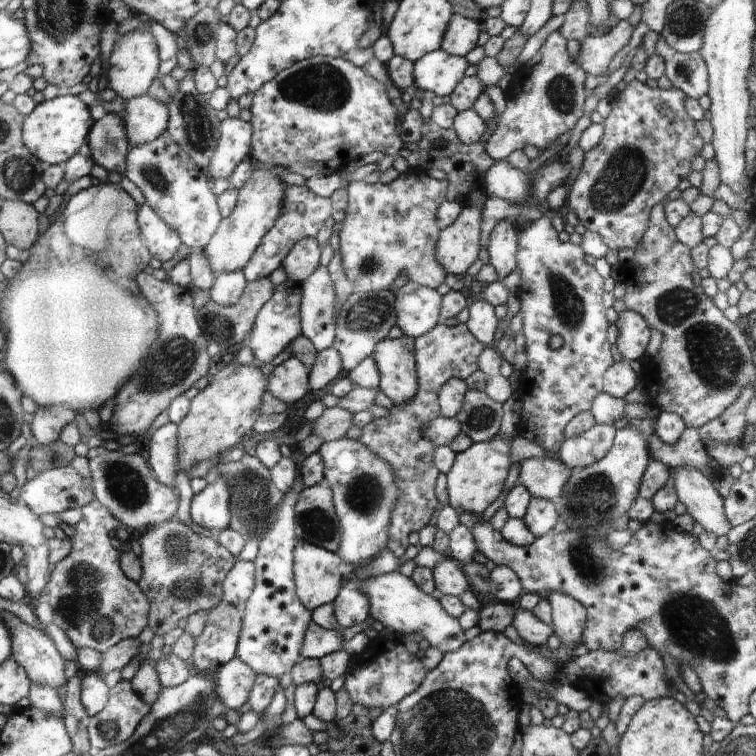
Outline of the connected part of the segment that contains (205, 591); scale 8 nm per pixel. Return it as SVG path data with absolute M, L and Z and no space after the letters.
M178 518L165 522L158 527L141 534L143 553L141 559L144 563L144 578L140 580L141 587L149 596L152 604L150 627L157 635L168 634L171 630L183 625L193 614L200 610L212 610L222 600L222 580L226 572L233 570L236 558L232 558L229 549L222 545L216 535L202 536L194 528L184 524Z

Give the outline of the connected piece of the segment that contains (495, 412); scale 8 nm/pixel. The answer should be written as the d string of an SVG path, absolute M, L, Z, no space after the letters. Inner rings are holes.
M467 390L465 406L458 412L458 416L455 416L460 422L461 431L473 443L492 440L500 430L502 405L490 398L486 392Z

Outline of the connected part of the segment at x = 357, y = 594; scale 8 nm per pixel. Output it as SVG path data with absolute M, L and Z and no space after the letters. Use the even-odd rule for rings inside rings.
M352 585L342 587L333 603L337 623L340 626L348 628L368 618L370 612L368 598Z

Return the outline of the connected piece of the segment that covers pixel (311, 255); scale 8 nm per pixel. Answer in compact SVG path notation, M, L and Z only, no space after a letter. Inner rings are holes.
M304 238L292 246L282 269L288 280L304 282L320 264L322 252L315 238Z

